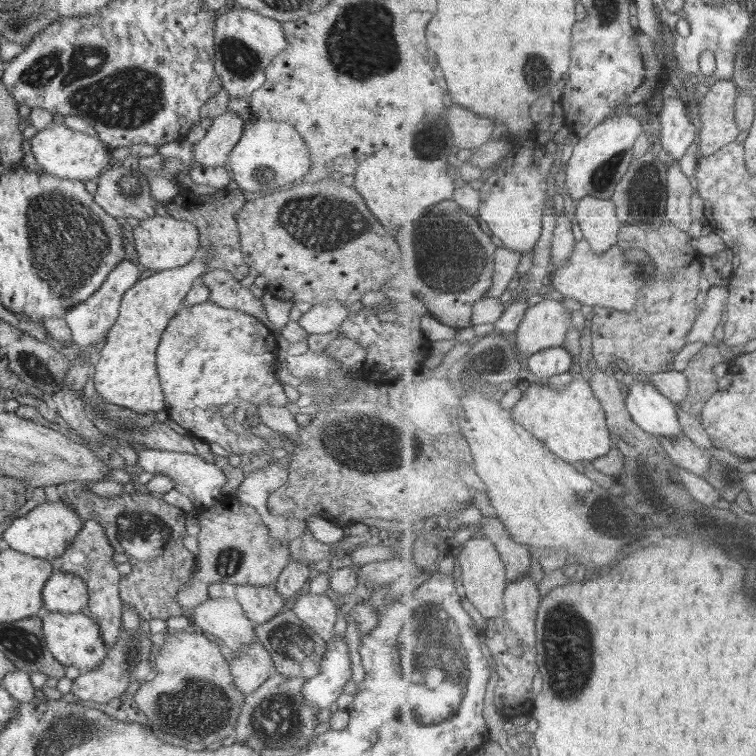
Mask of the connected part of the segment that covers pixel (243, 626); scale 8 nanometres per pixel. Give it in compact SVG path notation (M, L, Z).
M209 598L202 601L193 609L192 621L210 634L218 636L220 642L224 642L232 651L233 655L245 649L248 645L258 641L254 633L255 625L243 612L241 604L229 598Z

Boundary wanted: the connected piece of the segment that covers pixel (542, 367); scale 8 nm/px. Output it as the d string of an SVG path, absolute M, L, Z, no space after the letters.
M552 347L529 357L530 372L544 382L546 378L572 370L576 357L581 359L564 347Z

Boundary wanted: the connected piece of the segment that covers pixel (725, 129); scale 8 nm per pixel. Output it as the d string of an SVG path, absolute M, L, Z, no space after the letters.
M723 78L720 82L710 86L710 91L703 97L702 128L700 131L700 148L704 155L712 156L727 144L736 142L738 136L742 134L743 128L737 117L737 104L742 88L733 78Z

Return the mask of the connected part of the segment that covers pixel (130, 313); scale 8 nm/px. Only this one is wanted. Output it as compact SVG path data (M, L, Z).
M211 252L198 254L183 267L145 274L123 294L118 318L110 327L94 364L94 385L100 399L144 416L165 409L155 352L164 329L183 307L184 297L190 288L210 270L207 262L211 256Z

